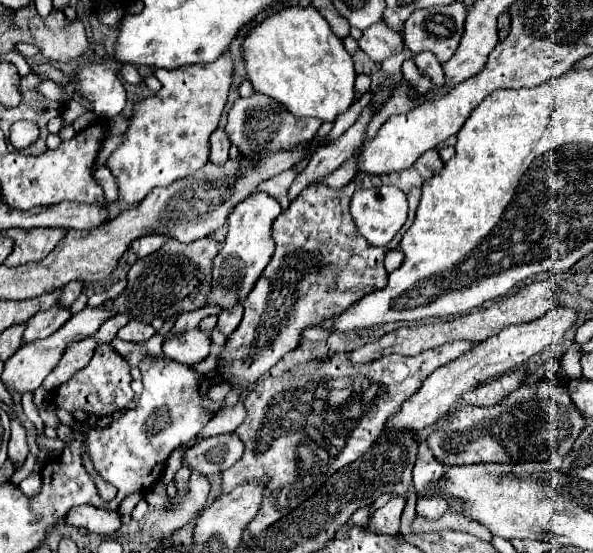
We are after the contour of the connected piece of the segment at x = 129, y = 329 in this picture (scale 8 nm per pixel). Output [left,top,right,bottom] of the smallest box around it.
[118,320,154,342]

